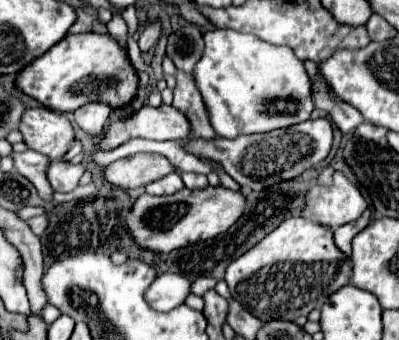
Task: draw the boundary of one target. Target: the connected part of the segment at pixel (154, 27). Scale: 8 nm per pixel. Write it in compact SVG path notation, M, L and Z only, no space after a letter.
M154 19L154 21L148 21L140 33L140 39L138 39L138 45L140 45L140 51L146 53L150 47L156 45L158 37L160 37L160 31L162 31L162 23L160 19Z

